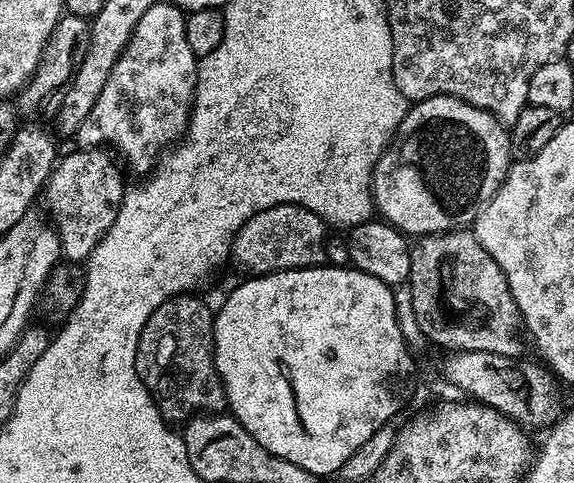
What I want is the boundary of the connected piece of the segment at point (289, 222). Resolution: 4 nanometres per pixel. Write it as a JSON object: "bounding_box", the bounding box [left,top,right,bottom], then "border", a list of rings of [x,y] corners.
{"bounding_box":[231,205,327,275],"border":[[[276,205],[253,213],[238,231],[231,246],[231,257],[246,265],[253,275],[283,273],[287,269],[312,269],[326,264],[327,223],[315,211],[302,205]]]}

